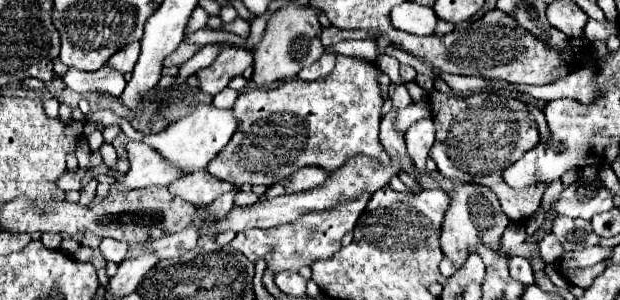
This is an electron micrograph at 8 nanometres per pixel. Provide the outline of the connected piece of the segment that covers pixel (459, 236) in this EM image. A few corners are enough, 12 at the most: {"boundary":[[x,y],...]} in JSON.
{"boundary":[[459,184],[441,228],[461,268],[479,244],[501,250],[509,218],[491,188]]}

